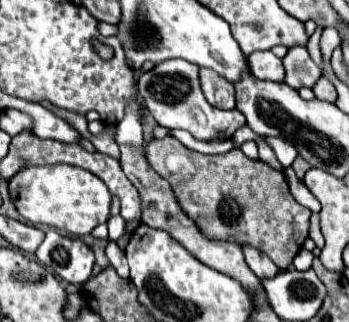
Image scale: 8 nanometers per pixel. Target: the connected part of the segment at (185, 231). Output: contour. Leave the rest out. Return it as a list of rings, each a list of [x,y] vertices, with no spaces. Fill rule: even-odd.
[[[119,146],[119,148],[121,148],[121,158],[119,158],[121,168],[123,168],[125,176],[131,180],[131,184],[139,190],[139,196],[141,196],[141,222],[145,222],[149,228],[167,230],[175,240],[179,240],[179,244],[183,244],[187,250],[191,250],[191,254],[195,254],[195,258],[199,258],[203,264],[207,264],[223,274],[231,274],[235,280],[243,282],[243,286],[247,286],[247,290],[251,290],[251,294],[259,294],[259,278],[251,272],[247,262],[243,262],[241,246],[235,242],[211,240],[199,230],[199,226],[179,206],[169,182],[163,180],[149,166],[145,148],[131,148],[131,146]]]

